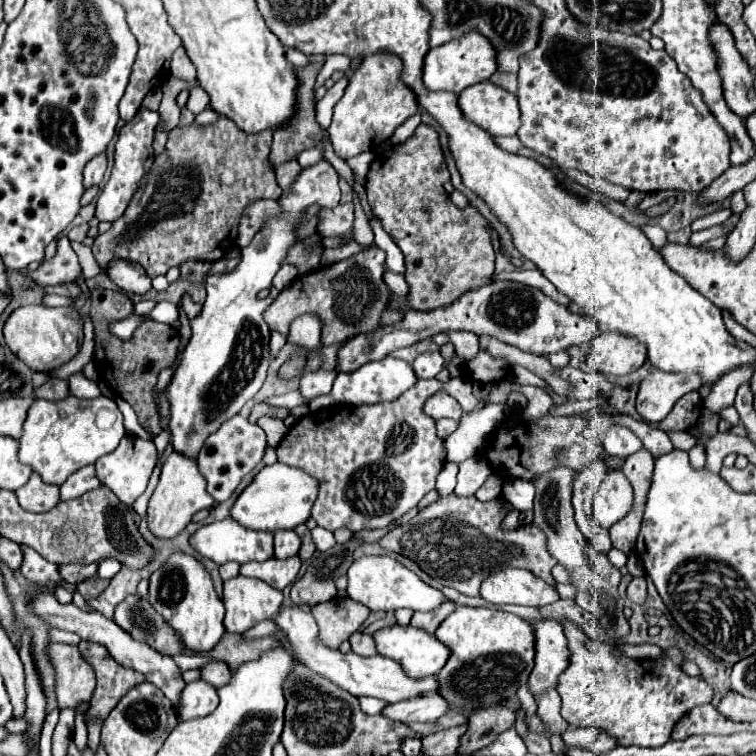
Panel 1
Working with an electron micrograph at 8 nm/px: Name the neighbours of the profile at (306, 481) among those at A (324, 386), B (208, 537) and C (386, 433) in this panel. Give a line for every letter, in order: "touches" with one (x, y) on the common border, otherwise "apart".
A: apart
B: touches (249, 528)
C: touches (308, 474)

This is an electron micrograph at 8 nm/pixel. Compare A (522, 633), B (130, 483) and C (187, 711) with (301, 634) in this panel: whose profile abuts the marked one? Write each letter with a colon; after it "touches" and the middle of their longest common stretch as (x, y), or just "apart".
A: touches (438, 683)
B: apart
C: apart

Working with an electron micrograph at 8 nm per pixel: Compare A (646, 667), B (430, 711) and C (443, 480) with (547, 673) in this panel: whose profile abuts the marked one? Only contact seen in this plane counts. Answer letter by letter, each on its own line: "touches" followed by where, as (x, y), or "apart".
A: touches (569, 653)
B: apart
C: apart

